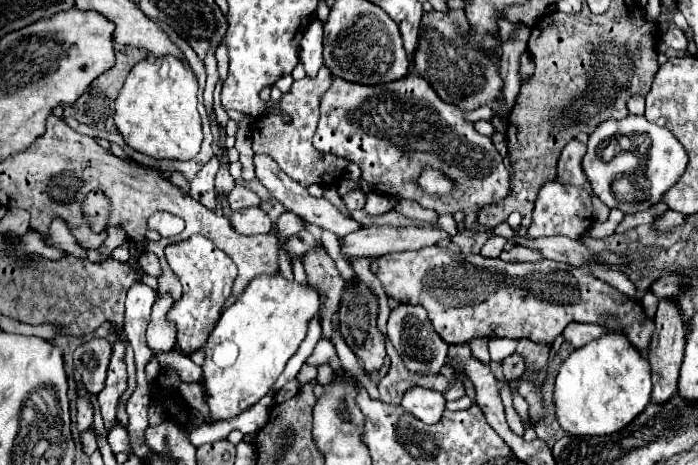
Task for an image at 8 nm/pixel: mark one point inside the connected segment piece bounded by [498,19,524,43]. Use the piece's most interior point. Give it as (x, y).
(506, 28)

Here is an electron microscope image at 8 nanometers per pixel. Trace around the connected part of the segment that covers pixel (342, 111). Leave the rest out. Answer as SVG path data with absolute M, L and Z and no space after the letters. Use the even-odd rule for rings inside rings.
M414 73L386 85L358 85L340 77L332 77L332 85L320 97L320 121L314 135L314 147L322 153L332 153L336 157L356 163L362 171L362 179L366 179L370 187L384 195L418 201L424 209L434 209L438 215L464 211L464 223L474 233L476 211L480 207L498 203L508 195L508 171L502 163L500 153L494 149L490 137L476 133L474 125L464 119L464 113L460 109L454 109L454 105L444 105L444 101L438 101L434 89L430 89L430 85L426 85L426 81L422 81L422 77ZM424 167L444 173L450 181L454 181L454 189L444 197L432 197L426 191L422 191L420 185L416 185L414 181L420 177Z

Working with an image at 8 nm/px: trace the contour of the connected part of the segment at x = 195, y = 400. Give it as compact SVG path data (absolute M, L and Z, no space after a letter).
M181 382L178 386L177 393L185 400L192 408L198 410L207 423L210 423L210 412L205 399L204 387L200 383L184 383Z

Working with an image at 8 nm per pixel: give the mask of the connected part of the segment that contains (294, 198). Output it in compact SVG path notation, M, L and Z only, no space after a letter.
M254 157L254 167L256 167L256 177L260 179L260 183L262 183L288 211L292 211L292 213L304 217L304 221L314 223L314 225L318 225L318 227L322 227L322 229L328 229L328 231L336 233L338 237L342 237L342 235L346 235L346 233L352 233L352 231L356 231L356 229L362 227L362 225L360 225L358 221L354 221L352 217L346 217L346 215L344 215L336 205L332 205L328 199L324 199L324 197L322 197L322 199L316 199L316 197L308 195L308 191L306 191L302 185L290 181L290 177L286 177L286 173L282 173L282 169L278 169L278 165L274 165L274 161L270 161L270 157Z

